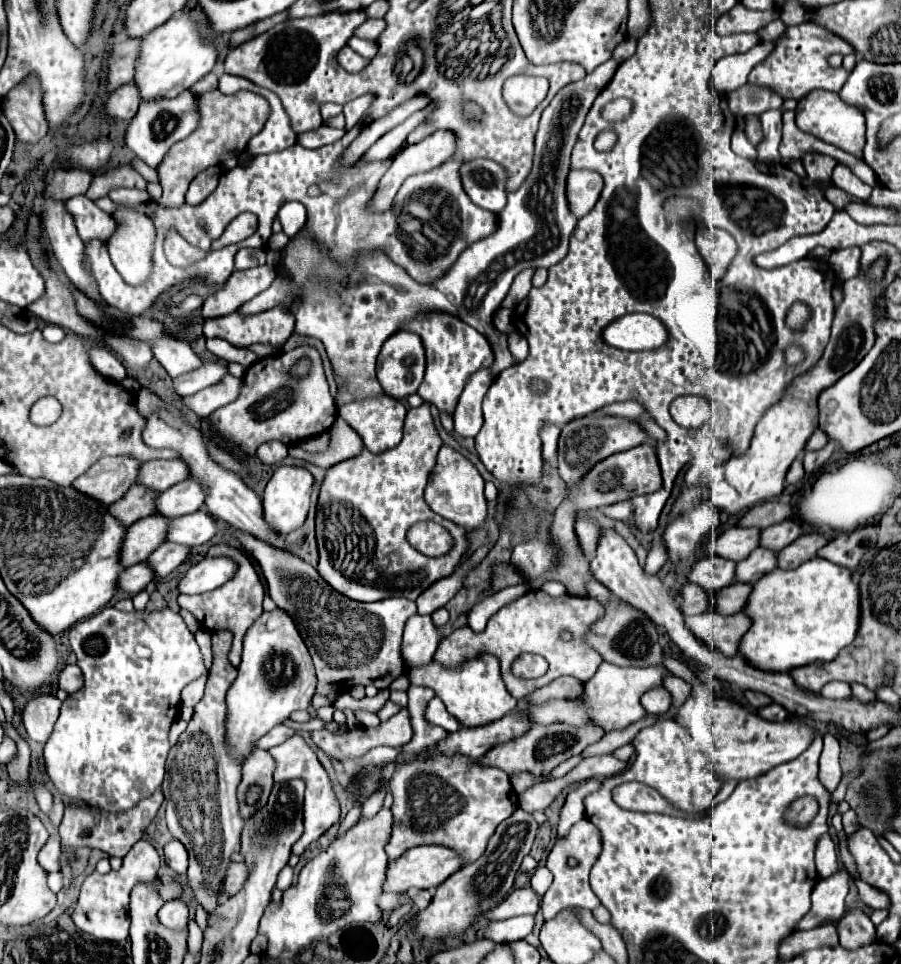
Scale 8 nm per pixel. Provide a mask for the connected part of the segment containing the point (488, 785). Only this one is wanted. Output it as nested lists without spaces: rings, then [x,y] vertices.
[[[409,686],[409,712],[413,720],[413,738],[403,746],[395,762],[395,772],[389,784],[393,792],[393,834],[385,852],[389,858],[399,858],[405,850],[421,844],[441,844],[455,850],[467,866],[485,852],[485,846],[495,828],[509,818],[517,808],[517,794],[511,790],[509,776],[491,766],[481,766],[465,754],[437,754],[431,748],[447,738],[447,730],[423,722],[423,706],[433,698],[433,690],[425,686]]]

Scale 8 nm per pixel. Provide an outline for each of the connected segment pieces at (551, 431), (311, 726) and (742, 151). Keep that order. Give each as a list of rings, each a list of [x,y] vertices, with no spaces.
[[[543,426],[539,430],[539,436],[541,436],[541,444],[543,444],[543,458],[549,460],[549,462],[555,462],[557,460],[557,438],[559,438],[559,428],[557,426]]]
[[[319,717],[310,719],[307,723],[304,723],[304,724],[295,723],[291,720],[287,720],[286,722],[284,722],[284,724],[287,724],[291,727],[295,726],[296,731],[303,730],[303,731],[308,731],[308,732],[324,729],[326,727],[326,723]]]
[[[735,130],[735,132],[733,132],[731,148],[733,148],[733,152],[735,152],[737,156],[745,156],[745,158],[751,158],[751,160],[757,158],[757,150],[755,150],[755,146],[747,140],[747,136],[743,134],[743,130]]]

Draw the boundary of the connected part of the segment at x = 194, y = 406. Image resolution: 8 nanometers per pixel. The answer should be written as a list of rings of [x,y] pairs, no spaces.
[[[227,374],[215,386],[209,386],[197,394],[181,398],[181,402],[183,402],[183,406],[191,408],[197,416],[203,418],[203,416],[209,416],[211,412],[215,412],[217,408],[233,402],[239,394],[239,386],[243,386],[243,380]]]

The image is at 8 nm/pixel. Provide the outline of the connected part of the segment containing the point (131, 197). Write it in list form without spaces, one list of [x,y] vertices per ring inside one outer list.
[[[113,188],[109,192],[109,198],[119,202],[119,204],[125,204],[125,206],[133,206],[135,200],[151,200],[149,192],[145,190],[133,190],[133,188]]]

